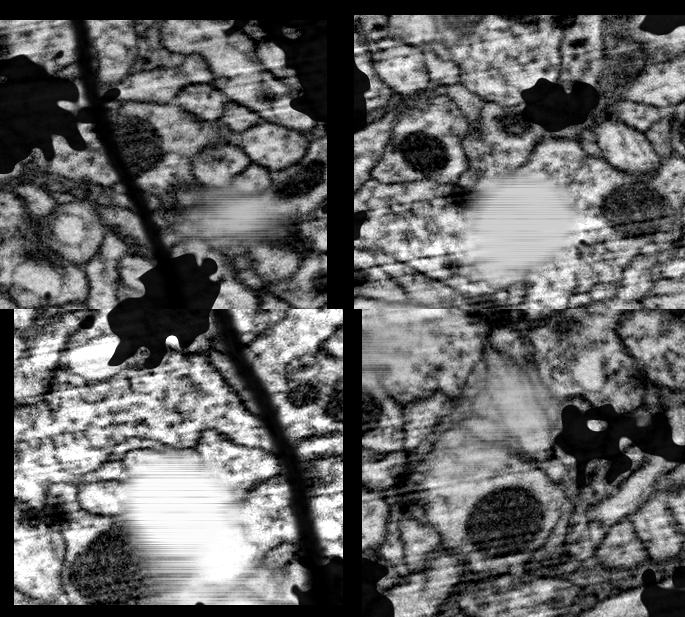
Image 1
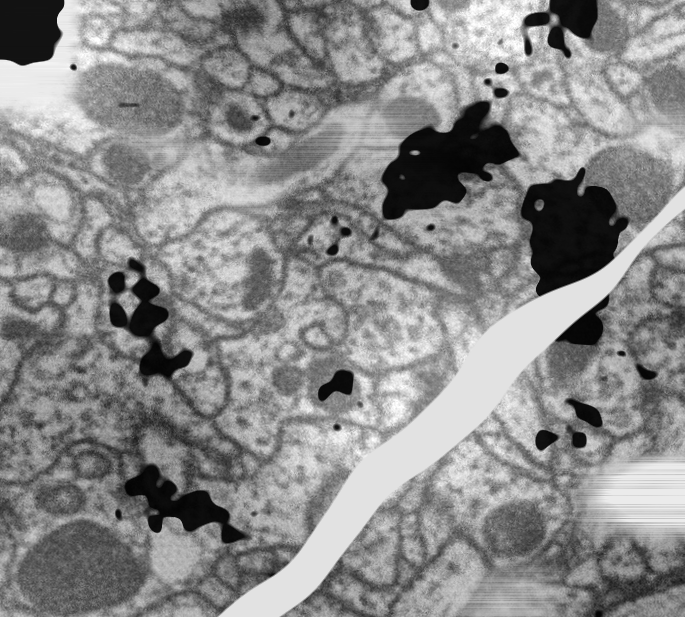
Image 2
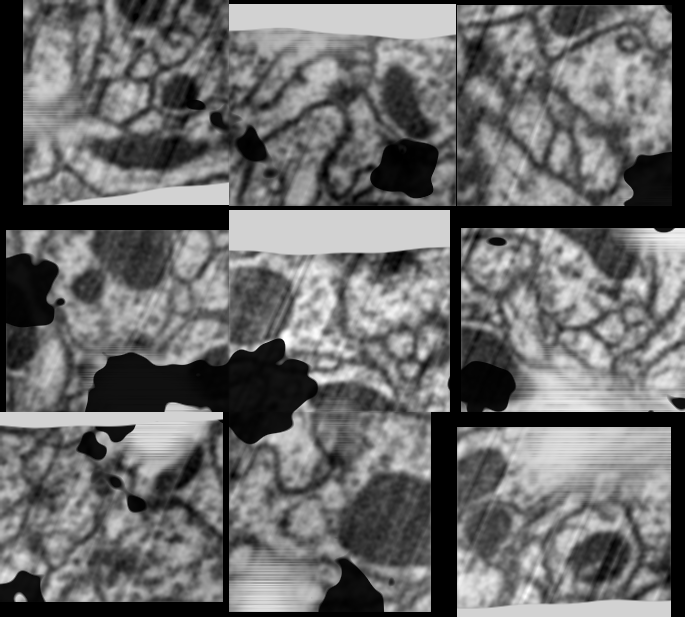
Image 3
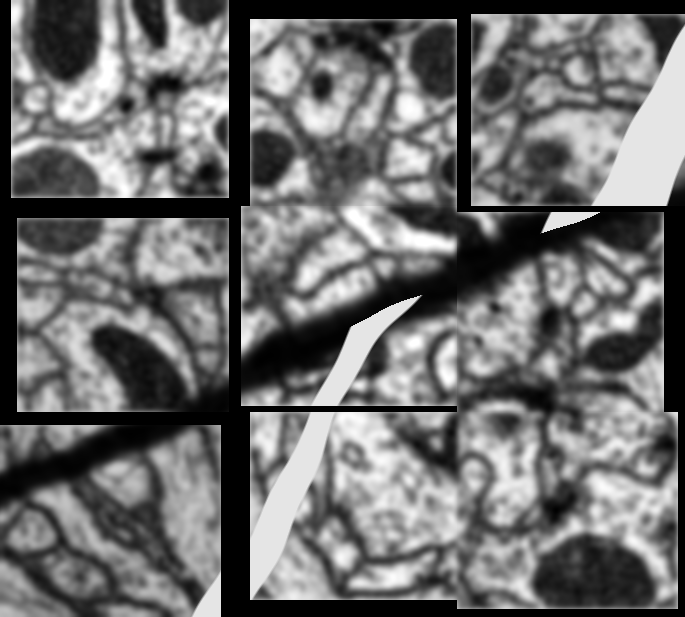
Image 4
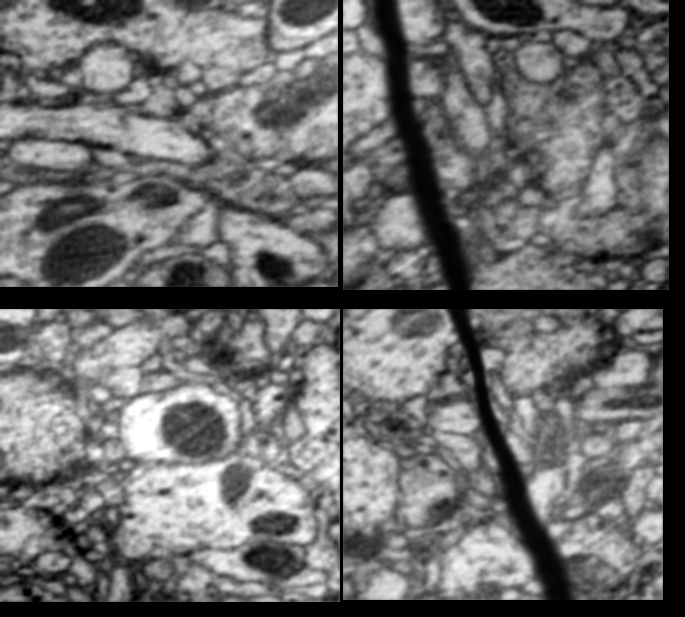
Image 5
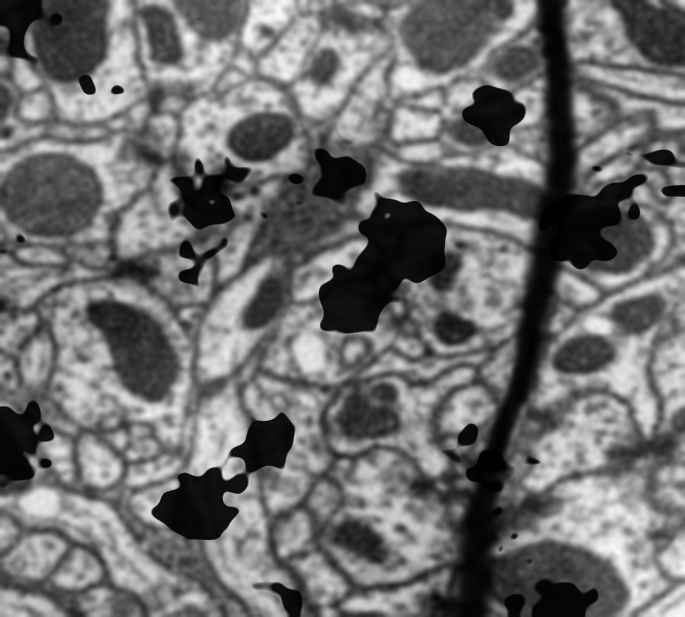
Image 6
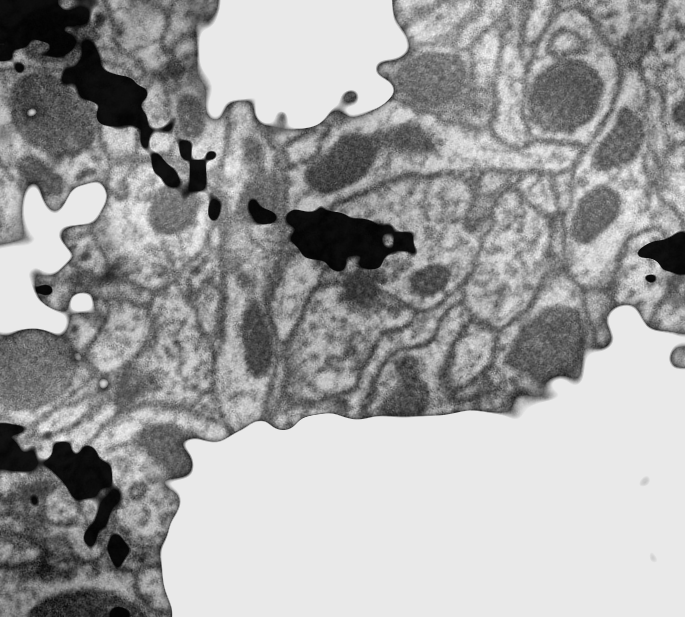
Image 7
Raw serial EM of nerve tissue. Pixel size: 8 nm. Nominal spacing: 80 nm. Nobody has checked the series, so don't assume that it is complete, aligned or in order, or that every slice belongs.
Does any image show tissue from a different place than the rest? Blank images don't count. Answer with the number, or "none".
5

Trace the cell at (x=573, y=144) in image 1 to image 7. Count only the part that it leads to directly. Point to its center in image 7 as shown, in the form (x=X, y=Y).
(x=29, y=362)

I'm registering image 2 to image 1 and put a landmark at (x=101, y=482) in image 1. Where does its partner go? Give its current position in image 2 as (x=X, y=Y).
(x=52, y=484)

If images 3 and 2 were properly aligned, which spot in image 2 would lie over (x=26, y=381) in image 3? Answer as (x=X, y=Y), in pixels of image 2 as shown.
(x=599, y=78)

